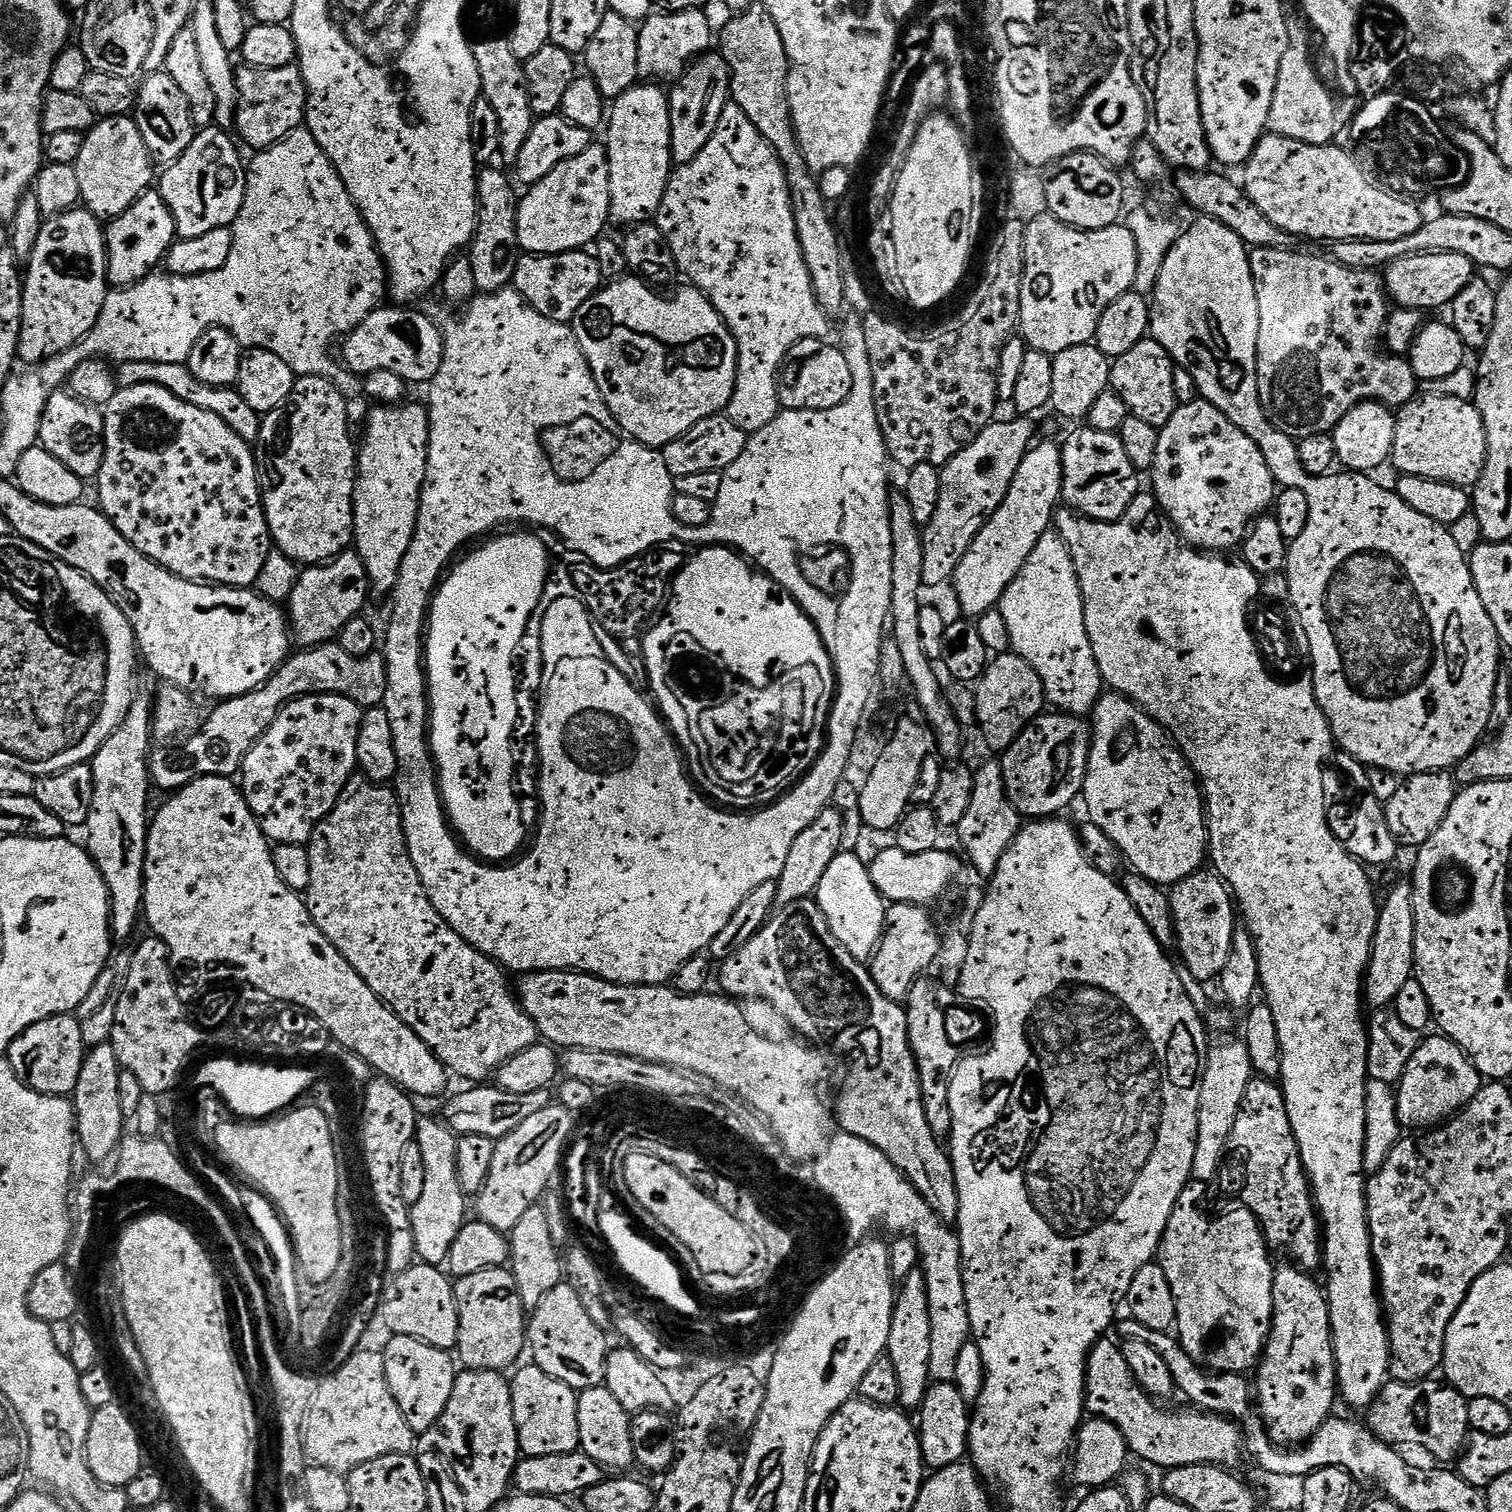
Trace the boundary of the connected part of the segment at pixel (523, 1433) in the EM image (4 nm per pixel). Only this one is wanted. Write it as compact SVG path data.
M528 1362L525 1368L515 1369L516 1377L511 1377L512 1405L514 1406L514 1426L518 1430L520 1451L524 1456L545 1456L546 1454L570 1454L580 1447L578 1438L578 1402L577 1389L566 1386L566 1382L558 1382L558 1378L550 1378L546 1370L539 1368L535 1362Z

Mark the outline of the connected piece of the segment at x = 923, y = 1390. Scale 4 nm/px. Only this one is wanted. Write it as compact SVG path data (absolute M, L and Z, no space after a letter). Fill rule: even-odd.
M913 1270L910 1275L903 1277L901 1284L904 1285L899 1285L896 1293L896 1304L892 1307L890 1338L886 1354L890 1358L890 1362L894 1362L894 1371L898 1374L899 1407L904 1410L916 1410L926 1398L928 1389L933 1383L930 1374L930 1294L923 1271Z

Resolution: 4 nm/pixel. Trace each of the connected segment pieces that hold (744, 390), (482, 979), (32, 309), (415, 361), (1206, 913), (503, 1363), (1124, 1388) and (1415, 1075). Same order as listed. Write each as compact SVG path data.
M731 102L728 103L723 108L722 117L719 118L718 130L715 131L713 138L710 138L710 142L706 144L702 154L698 154L698 158L694 158L694 162L681 164L673 171L670 182L666 186L666 194L662 198L662 206L658 210L654 222L662 230L666 242L674 254L677 269L683 275L685 272L692 279L689 281L708 297L708 300L716 307L718 314L724 319L726 326L731 330L732 336L736 340L736 349L738 350L736 382L734 394L730 398L726 409L730 422L734 422L734 426L738 426L738 430L749 434L762 430L762 426L770 426L770 422L774 422L774 418L780 415L782 411L780 402L780 390L782 387L780 367L783 366L784 359L787 356L791 357L794 349L803 345L805 340L819 340L827 337L830 316L829 313L825 312L824 307L821 306L816 297L810 270L804 261L802 246L796 229L796 218L792 209L792 195L789 192L788 175L784 164L778 158L776 151L762 138L758 128L750 122L750 118L743 113L740 106Z
M353 774L346 782L346 786L342 790L332 813L321 824L317 824L315 830L312 831L312 838L307 845L307 850L310 858L310 878L312 881L306 893L306 903L313 924L318 926L318 930L322 930L322 934L336 947L338 954L342 954L342 958L346 958L346 962L350 962L352 969L366 982L366 986L370 986L370 990L374 990L374 994L378 999L383 1004L388 1005L388 1009L399 1020L406 1022L406 1026L410 1026L410 1030L414 1030L414 1034L418 1034L418 1038L422 1038L422 1042L426 1042L426 1046L430 1046L430 1050L444 1063L445 1068L453 1077L461 1076L464 1080L472 1080L468 1082L487 1081L484 1079L487 1076L488 1079L495 1077L500 1067L506 1062L510 1062L510 1058L522 1054L522 1050L526 1050L531 1044L537 1043L538 1033L534 1022L524 1012L523 1006L520 1005L513 985L512 988L508 985L507 978L509 979L509 977L506 975L505 969L501 968L489 956L483 956L474 946L467 944L444 921L442 914L438 914L438 910L434 910L434 906L418 878L418 870L408 853L408 843L404 837L404 820L400 816L400 801L396 799L395 791L391 787L376 784L363 774Z
M83 206L71 208L60 216L45 219L38 234L38 242L26 264L24 281L24 305L22 306L22 330L20 331L20 355L25 365L31 366L48 360L62 350L70 350L98 322L102 306L110 291L108 278L108 238L101 217L95 216Z
M381 306L370 313L353 332L343 337L338 348L338 356L349 372L361 378L374 374L374 370L390 370L390 374L398 374L409 385L421 384L427 386L432 383L442 370L444 357L444 334L439 323L435 324L424 312L412 312L408 306Z
M1201 870L1171 885L1170 910L1174 914L1176 948L1184 959L1183 971L1194 974L1200 984L1211 985L1211 980L1213 983L1222 974L1238 927L1232 893L1215 871Z
M507 1267L483 1268L469 1276L459 1277L454 1287L458 1306L455 1351L459 1363L468 1370L477 1368L499 1372L508 1370L508 1367L511 1369L517 1363L515 1360L526 1352L526 1309L511 1271Z
M1101 1338L1088 1355L1084 1402L1089 1413L1118 1426L1133 1457L1141 1456L1159 1470L1191 1464L1218 1464L1232 1470L1240 1459L1245 1459L1246 1441L1237 1421L1192 1406L1183 1406L1177 1412L1163 1408L1163 1403L1149 1396L1134 1378L1121 1345L1108 1339Z
M1435 1035L1421 1039L1400 1079L1396 1109L1401 1129L1435 1129L1449 1118L1455 1117L1480 1093L1482 1077L1468 1055L1447 1036Z

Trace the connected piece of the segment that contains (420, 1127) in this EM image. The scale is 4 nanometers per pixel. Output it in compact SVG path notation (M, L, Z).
M443 1119L417 1122L415 1141L418 1150L422 1150L422 1166L426 1170L426 1182L418 1202L411 1206L414 1246L417 1257L425 1264L444 1266L448 1263L450 1246L458 1239L458 1230L470 1216L470 1200L458 1182L458 1146L457 1135L444 1123Z

